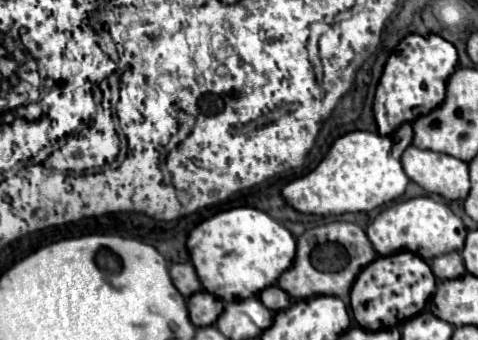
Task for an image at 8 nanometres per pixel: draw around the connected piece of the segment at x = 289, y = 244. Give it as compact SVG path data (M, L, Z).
M236 207L230 211L222 211L196 225L188 237L188 251L204 291L230 303L232 299L250 299L252 295L258 295L264 287L274 285L296 257L296 239L286 227L276 223L264 211L254 207Z

